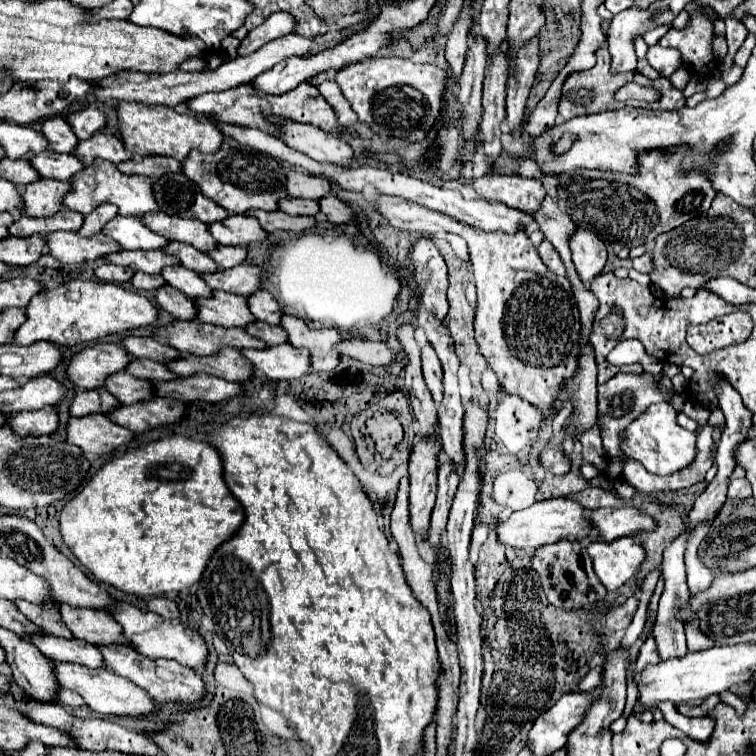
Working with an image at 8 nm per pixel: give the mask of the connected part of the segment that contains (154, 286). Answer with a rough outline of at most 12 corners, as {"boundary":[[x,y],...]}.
{"boundary":[[135,272],[131,284],[139,290],[159,290],[165,278]]}

